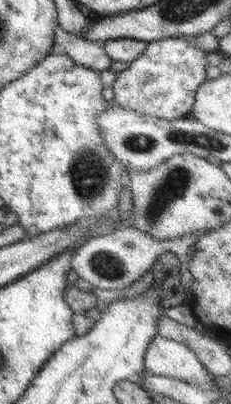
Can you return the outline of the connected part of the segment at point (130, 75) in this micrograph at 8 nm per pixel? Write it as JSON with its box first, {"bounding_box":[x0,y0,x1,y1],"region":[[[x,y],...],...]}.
{"bounding_box":[112,38,208,120],"region":[[[194,38],[149,42],[139,58],[118,72],[118,79],[112,87],[115,96],[113,104],[165,120],[185,118],[192,111],[199,86],[206,81],[205,67],[208,66],[207,51],[193,47],[191,39]]]}

